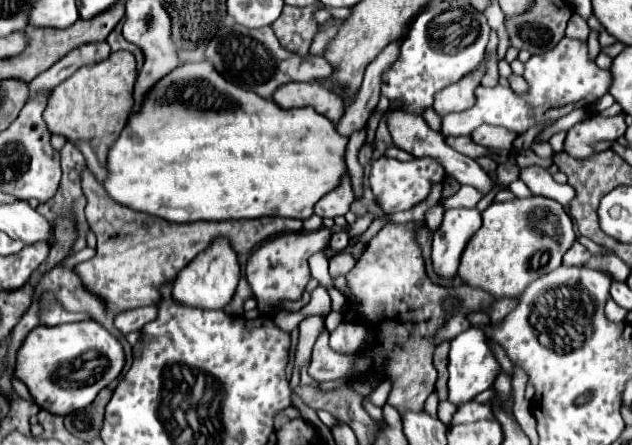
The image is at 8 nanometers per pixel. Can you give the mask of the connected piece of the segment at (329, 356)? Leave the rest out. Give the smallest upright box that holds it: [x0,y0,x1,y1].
[308,330,354,382]

